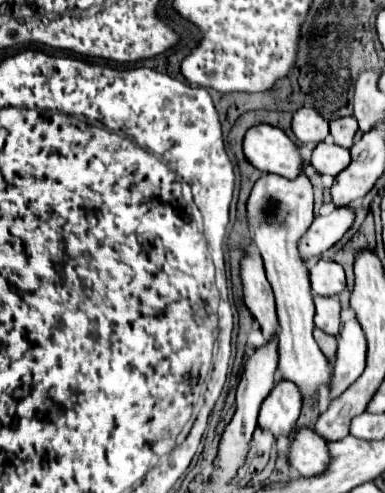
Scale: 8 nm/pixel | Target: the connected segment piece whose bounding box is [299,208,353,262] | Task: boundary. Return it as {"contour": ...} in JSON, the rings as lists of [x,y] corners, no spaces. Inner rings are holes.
{"contour":[[[335,208],[327,216],[317,216],[299,242],[301,258],[305,262],[309,262],[311,258],[319,258],[319,254],[329,250],[343,238],[351,224],[353,224],[351,208]]]}

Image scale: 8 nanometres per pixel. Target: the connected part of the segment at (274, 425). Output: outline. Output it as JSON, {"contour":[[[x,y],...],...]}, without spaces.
{"contour":[[[279,380],[261,406],[263,412],[259,410],[259,426],[271,430],[273,436],[289,436],[301,412],[301,392],[293,382]]]}

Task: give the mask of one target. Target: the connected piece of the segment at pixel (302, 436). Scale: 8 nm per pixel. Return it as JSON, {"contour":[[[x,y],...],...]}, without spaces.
{"contour":[[[307,426],[299,428],[293,434],[287,458],[289,464],[295,470],[299,470],[301,476],[317,476],[329,464],[329,452],[325,440]]]}

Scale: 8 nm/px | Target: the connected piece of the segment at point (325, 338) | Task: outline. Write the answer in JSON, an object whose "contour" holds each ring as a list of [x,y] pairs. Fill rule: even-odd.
{"contour":[[[315,330],[315,342],[319,344],[319,348],[325,352],[325,358],[333,364],[335,360],[335,352],[337,352],[337,338],[331,334],[325,334],[321,330]]]}

